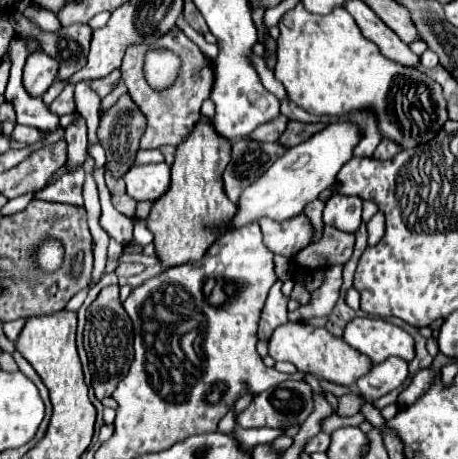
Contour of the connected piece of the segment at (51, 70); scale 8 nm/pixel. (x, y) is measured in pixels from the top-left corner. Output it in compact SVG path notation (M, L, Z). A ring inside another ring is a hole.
M35 51L27 57L23 67L23 85L29 95L41 97L49 85L55 81L57 63L43 51Z

